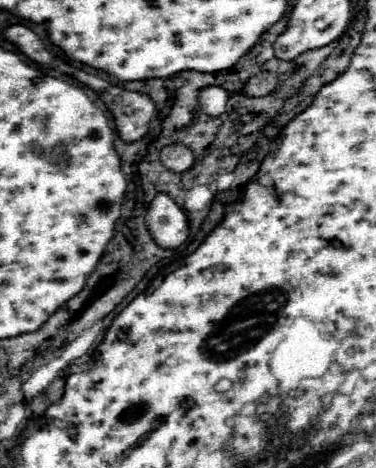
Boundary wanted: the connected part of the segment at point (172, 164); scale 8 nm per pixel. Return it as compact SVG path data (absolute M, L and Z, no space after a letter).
M170 144L160 150L160 162L172 172L184 172L194 164L194 156L186 146Z

